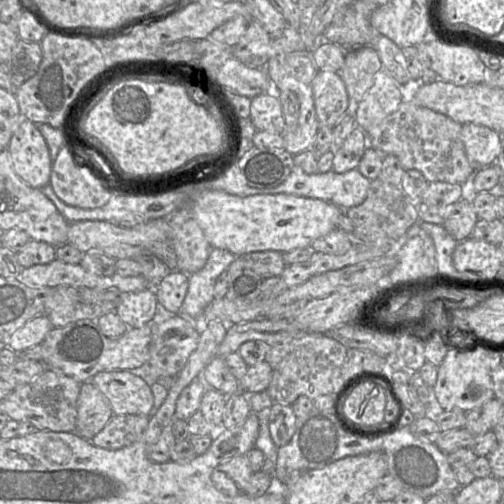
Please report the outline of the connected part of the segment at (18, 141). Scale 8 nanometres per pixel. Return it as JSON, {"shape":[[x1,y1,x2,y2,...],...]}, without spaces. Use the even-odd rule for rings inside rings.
{"shape":[[23,120,6,150,16,174,33,188,41,189,49,185,52,160,48,145,36,125]]}

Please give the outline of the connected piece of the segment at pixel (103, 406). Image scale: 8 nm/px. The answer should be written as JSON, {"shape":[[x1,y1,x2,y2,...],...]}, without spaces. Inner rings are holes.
{"shape":[[90,382,81,384,74,433,91,440,114,415,107,398]]}

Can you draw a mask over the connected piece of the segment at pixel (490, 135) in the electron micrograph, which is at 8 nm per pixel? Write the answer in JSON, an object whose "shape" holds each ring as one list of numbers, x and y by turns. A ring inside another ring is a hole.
{"shape":[[476,123,462,124,461,140,473,169,483,169,496,163,502,134]]}

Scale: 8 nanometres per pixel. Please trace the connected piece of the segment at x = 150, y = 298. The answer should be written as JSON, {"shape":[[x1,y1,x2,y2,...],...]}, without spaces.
{"shape":[[149,286,142,291,121,294,114,311,130,328,140,328,153,324,157,308,154,286]]}

